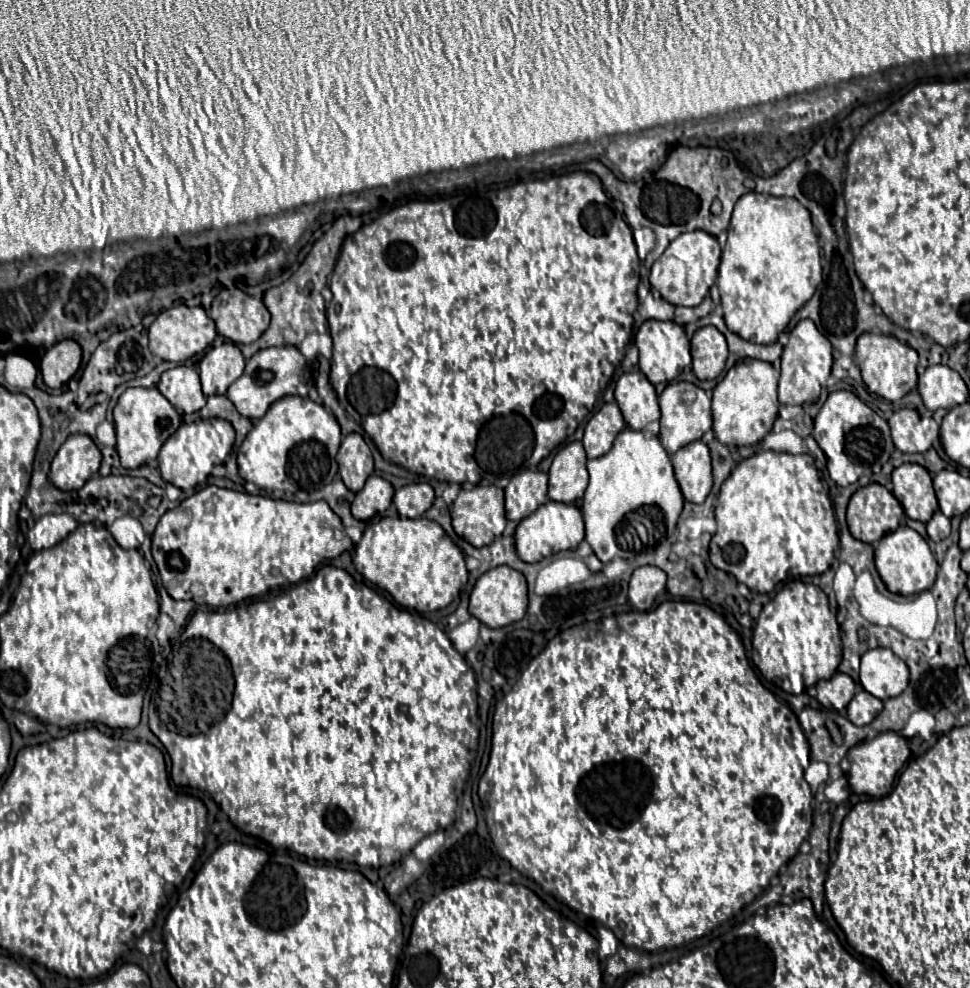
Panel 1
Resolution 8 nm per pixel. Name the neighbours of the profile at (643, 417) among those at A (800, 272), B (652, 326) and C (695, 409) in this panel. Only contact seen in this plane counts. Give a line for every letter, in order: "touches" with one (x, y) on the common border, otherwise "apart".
A: apart
B: touches (645, 375)
C: touches (659, 407)

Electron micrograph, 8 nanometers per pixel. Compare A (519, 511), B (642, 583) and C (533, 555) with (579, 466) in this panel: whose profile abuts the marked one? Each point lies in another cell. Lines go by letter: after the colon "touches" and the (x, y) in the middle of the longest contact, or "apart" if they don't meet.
A: touches (547, 487)
B: apart
C: touches (562, 502)

